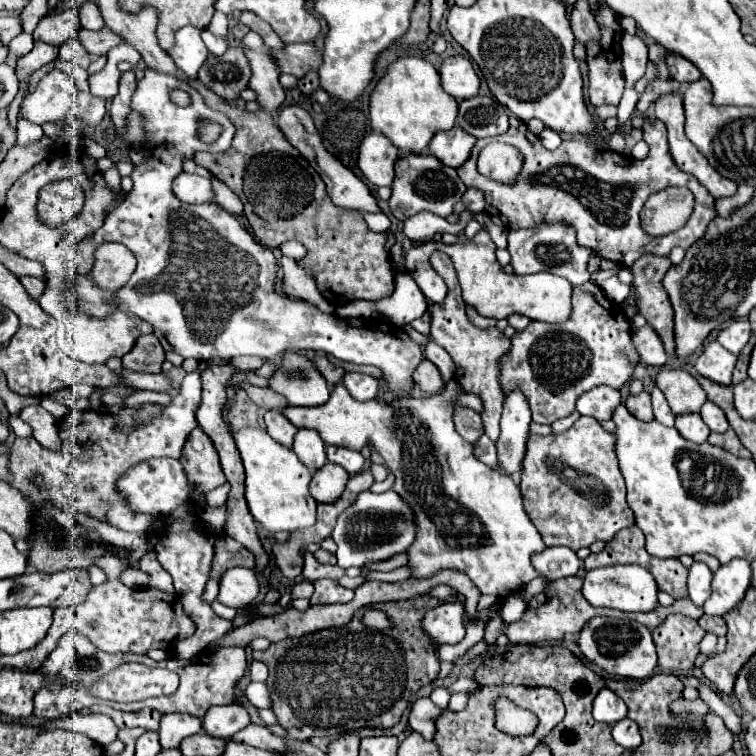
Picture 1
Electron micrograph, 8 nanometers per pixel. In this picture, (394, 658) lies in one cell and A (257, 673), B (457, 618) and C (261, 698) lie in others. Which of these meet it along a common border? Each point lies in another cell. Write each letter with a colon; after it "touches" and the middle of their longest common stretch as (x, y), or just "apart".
A: touches (265, 665)
B: touches (422, 625)
C: touches (269, 694)

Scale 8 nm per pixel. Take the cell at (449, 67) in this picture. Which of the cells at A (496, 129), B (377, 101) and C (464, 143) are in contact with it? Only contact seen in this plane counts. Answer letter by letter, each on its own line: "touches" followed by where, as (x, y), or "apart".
A: touches (468, 97)
B: touches (444, 89)
C: apart

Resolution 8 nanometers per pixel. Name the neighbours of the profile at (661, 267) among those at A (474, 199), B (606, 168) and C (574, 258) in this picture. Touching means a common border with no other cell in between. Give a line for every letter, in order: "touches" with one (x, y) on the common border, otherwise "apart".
A: apart
B: touches (649, 253)
C: apart

